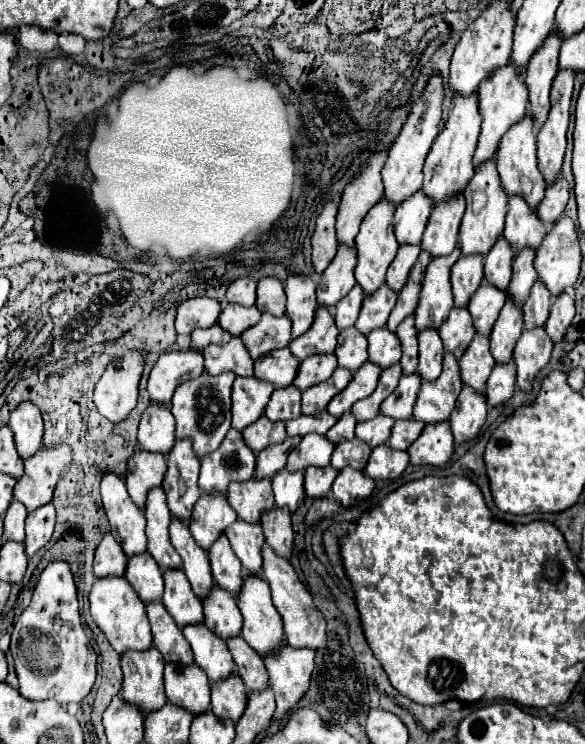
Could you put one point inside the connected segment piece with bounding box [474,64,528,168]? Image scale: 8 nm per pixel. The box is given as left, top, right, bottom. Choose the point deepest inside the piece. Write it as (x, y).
(503, 99)

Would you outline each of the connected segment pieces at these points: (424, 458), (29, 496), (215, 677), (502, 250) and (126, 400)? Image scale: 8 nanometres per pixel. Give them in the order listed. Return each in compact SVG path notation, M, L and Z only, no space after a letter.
M440 422L440 424L426 424L418 440L406 452L410 456L412 466L422 464L444 466L452 456L452 448L454 438L450 432L450 424Z
M66 444L52 450L42 448L38 454L24 460L24 476L14 486L14 498L22 502L28 512L48 504L62 470L66 470L70 460L72 454Z
M204 624L186 626L184 638L190 642L196 664L208 674L210 684L216 684L236 672L232 654L216 634L212 634Z
M500 238L496 242L496 246L490 250L488 258L484 258L486 282L504 292L512 278L512 260L514 260L514 252L512 252L510 244L504 238Z
M128 352L124 358L108 364L94 390L94 404L104 418L118 424L134 410L142 368L140 352Z

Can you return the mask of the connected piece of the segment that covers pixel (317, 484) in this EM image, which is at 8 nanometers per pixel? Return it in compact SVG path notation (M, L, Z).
M310 466L304 472L304 490L306 490L306 496L310 496L310 498L324 498L324 496L328 496L336 476L338 476L338 470L334 470L332 466L328 466L328 468Z

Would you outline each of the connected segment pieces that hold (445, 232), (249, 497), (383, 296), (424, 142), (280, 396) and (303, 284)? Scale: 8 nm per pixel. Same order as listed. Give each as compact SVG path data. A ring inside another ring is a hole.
M464 196L438 204L430 214L420 248L428 250L432 258L452 254L452 250L458 246L460 218L464 216L464 210L466 210Z
M252 478L250 482L230 484L228 502L236 510L240 520L248 524L260 524L262 514L274 508L274 494L270 480Z
M382 286L372 296L366 296L360 310L360 318L356 322L356 330L360 330L362 334L370 334L376 328L384 328L396 304L396 298L398 296L388 286Z
M434 74L428 80L428 88L422 94L422 98L418 98L410 110L408 122L402 126L402 132L398 134L396 142L392 144L390 152L388 152L388 160L382 168L382 180L384 180L384 188L386 188L386 198L394 204L400 204L404 200L408 200L408 196L416 194L422 188L422 166L424 166L424 158L432 146L432 142L436 140L438 132L440 132L440 122L442 122L442 76Z
M296 386L274 390L264 414L272 422L280 422L280 420L286 422L286 420L298 418L300 416L300 390Z
M288 276L284 282L284 290L288 296L286 316L292 322L292 340L302 336L314 322L314 314L318 308L316 302L316 284L308 276Z

